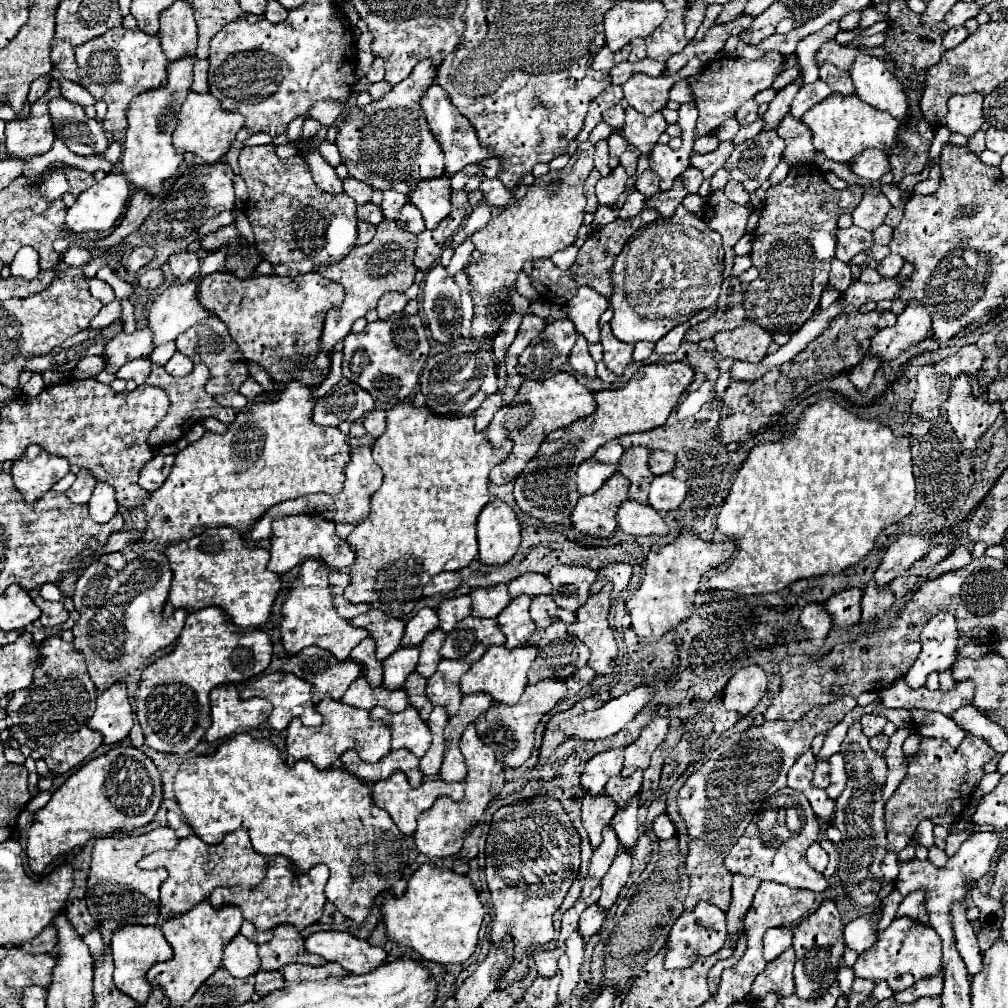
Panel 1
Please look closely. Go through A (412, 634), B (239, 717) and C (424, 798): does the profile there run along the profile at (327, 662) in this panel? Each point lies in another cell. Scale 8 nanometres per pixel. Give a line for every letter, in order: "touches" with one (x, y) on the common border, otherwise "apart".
A: apart
B: apart
C: apart

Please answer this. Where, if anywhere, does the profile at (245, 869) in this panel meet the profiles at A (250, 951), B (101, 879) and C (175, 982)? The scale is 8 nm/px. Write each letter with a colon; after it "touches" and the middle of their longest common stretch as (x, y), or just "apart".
A: apart
B: touches (157, 868)
C: touches (186, 910)

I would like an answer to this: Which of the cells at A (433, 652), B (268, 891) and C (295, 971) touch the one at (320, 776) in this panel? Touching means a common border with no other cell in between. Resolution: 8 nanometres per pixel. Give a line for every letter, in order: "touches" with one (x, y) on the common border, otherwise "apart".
A: apart
B: touches (307, 870)
C: apart

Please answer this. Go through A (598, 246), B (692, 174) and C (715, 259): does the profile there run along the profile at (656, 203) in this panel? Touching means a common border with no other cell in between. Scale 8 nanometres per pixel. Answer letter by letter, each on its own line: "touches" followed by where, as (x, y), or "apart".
A: touches (653, 209)
B: touches (683, 185)
C: touches (672, 214)

